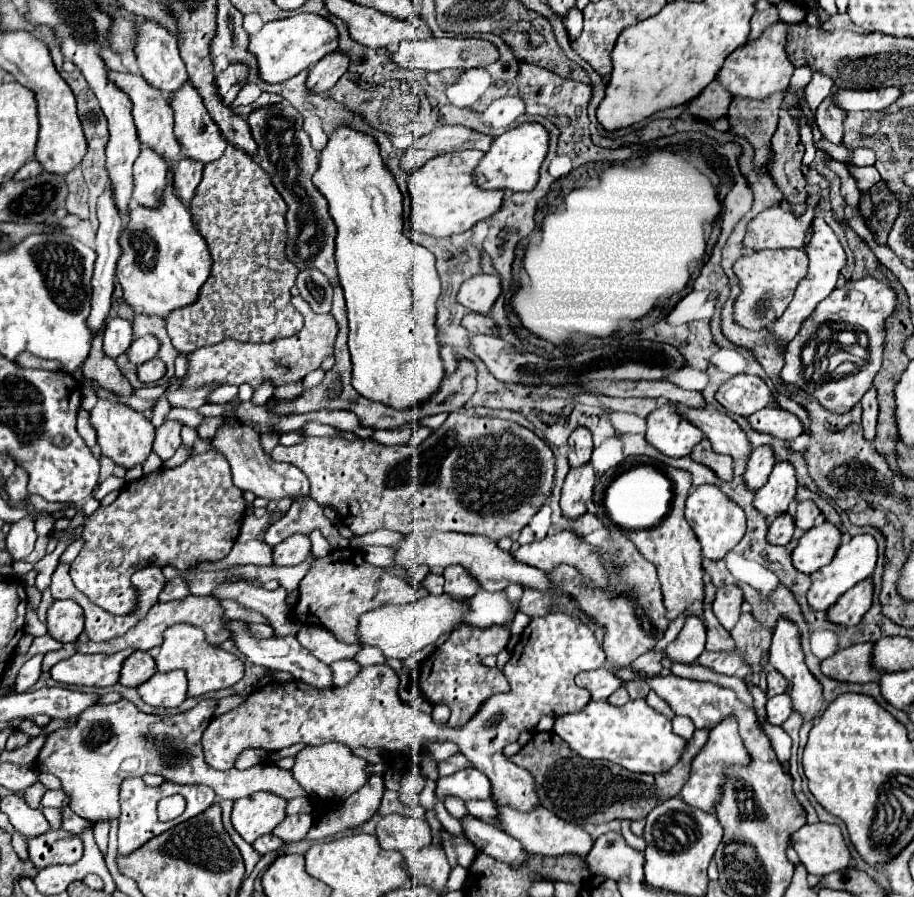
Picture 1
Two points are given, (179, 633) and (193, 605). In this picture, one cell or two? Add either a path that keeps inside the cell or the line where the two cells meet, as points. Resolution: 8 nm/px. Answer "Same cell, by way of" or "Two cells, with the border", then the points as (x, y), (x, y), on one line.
Two cells, with the border (157, 649), (157, 647), (163, 644), (164, 632), (170, 626), (177, 623), (188, 623), (198, 626), (198, 628), (205, 632), (208, 639)

